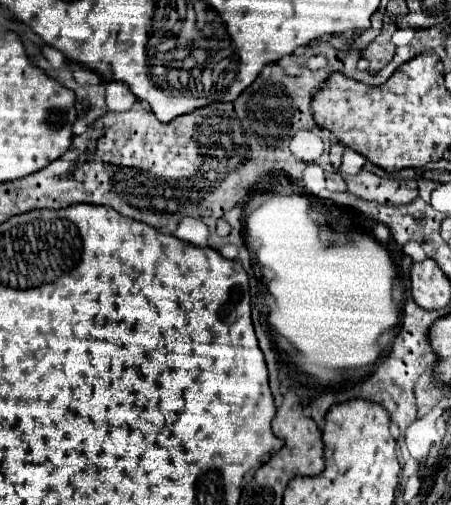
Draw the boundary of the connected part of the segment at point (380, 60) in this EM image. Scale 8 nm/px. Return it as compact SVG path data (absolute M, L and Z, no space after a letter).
M380 33L376 37L376 41L372 41L370 47L362 53L362 57L370 61L370 73L376 75L380 69L384 69L392 61L394 51L396 51L396 47L390 41L390 35L388 33Z

